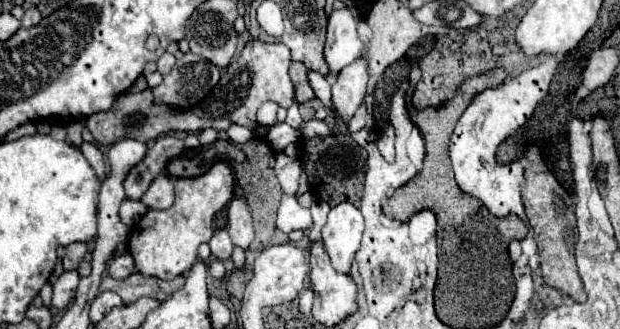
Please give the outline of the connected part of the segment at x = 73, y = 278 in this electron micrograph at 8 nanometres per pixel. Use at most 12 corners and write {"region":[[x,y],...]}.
{"region":[[63,271],[53,283],[53,307],[69,307],[75,299],[77,271]]}

